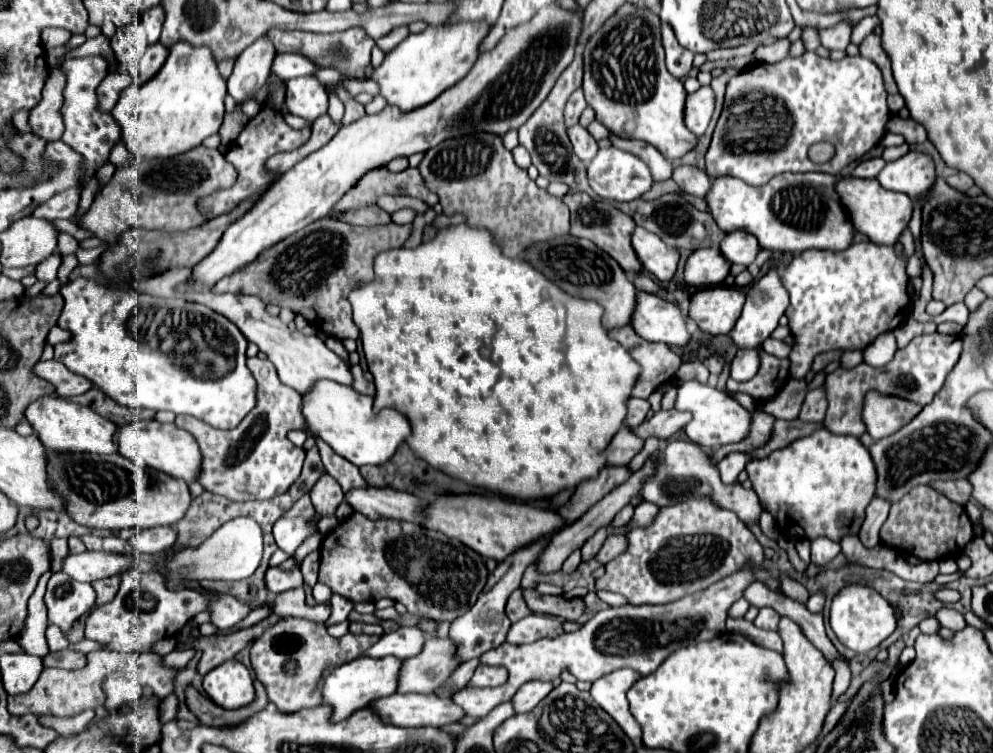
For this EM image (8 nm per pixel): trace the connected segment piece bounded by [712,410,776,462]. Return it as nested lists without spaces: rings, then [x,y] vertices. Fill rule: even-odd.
[[[754,412],[754,420],[752,420],[752,430],[750,430],[750,436],[738,444],[730,444],[730,446],[724,446],[724,448],[718,448],[712,456],[714,462],[720,462],[728,452],[750,452],[762,444],[766,444],[772,436],[772,428],[774,428],[774,422],[776,418],[768,412]]]

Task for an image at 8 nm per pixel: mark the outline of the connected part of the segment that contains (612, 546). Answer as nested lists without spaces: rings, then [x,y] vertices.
[[[608,536],[608,540],[604,542],[602,550],[596,554],[596,558],[602,564],[608,564],[610,560],[614,560],[616,556],[620,556],[624,550],[628,548],[628,538],[626,536]]]

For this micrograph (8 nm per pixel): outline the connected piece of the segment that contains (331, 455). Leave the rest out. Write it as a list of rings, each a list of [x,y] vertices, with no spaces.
[[[318,444],[320,448],[320,454],[322,454],[322,464],[324,468],[328,470],[328,474],[336,480],[336,482],[364,482],[360,478],[360,472],[358,468],[348,462],[346,458],[338,456],[328,444]]]

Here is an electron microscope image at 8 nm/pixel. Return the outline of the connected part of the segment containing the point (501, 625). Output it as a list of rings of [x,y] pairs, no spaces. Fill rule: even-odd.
[[[544,536],[544,540],[536,540],[536,544],[528,544],[528,548],[520,548],[520,552],[512,552],[512,556],[508,556],[508,560],[498,562],[498,566],[490,572],[488,582],[486,582],[482,594],[478,596],[476,604],[464,616],[460,616],[458,620],[452,622],[450,638],[460,642],[460,646],[458,646],[460,662],[470,660],[474,656],[480,658],[484,652],[488,652],[488,650],[506,642],[508,628],[512,626],[512,622],[508,620],[508,616],[504,612],[506,600],[520,586],[524,570],[540,558],[540,552],[544,552],[544,548],[548,546],[548,540],[550,540],[550,536]]]

